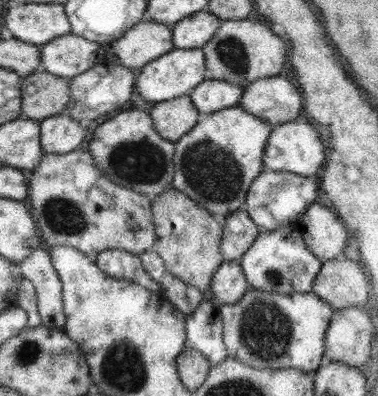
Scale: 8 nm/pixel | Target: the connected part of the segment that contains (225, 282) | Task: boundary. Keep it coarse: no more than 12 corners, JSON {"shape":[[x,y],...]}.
{"shape":[[223,260],[210,283],[232,305],[250,288],[239,262]]}

